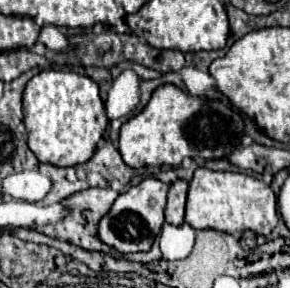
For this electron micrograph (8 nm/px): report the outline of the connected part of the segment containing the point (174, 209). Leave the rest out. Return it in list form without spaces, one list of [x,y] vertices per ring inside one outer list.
[[[174,181],[168,191],[168,203],[166,203],[166,223],[170,225],[182,225],[184,223],[184,205],[186,205],[186,193],[188,183],[186,181]]]

